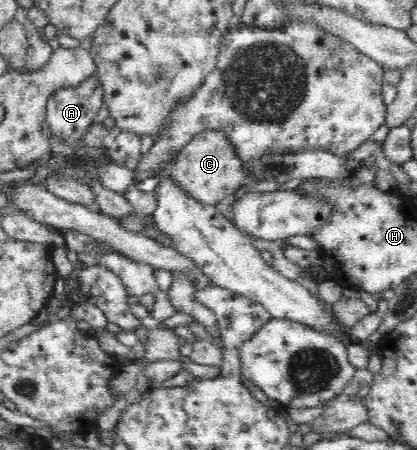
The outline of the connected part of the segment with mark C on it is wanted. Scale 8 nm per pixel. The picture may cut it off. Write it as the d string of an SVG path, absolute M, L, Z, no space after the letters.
M204 129L193 135L181 149L173 167L170 170L172 179L176 179L192 197L208 204L216 205L221 199L235 194L244 180L243 161L224 130Z

